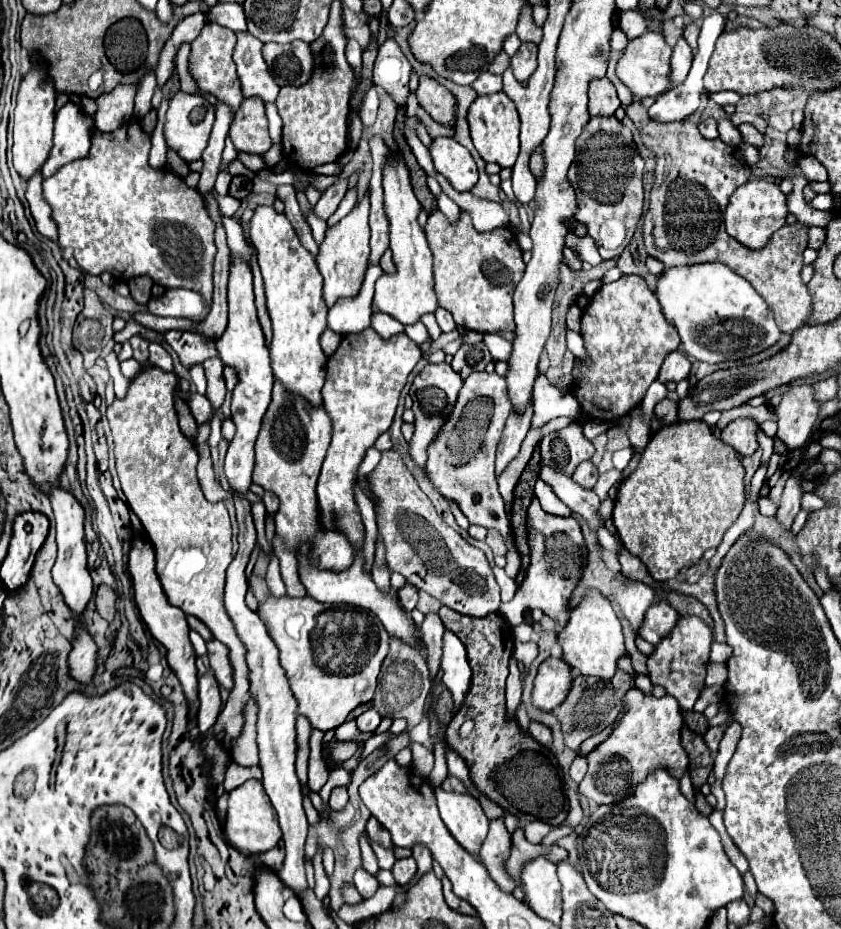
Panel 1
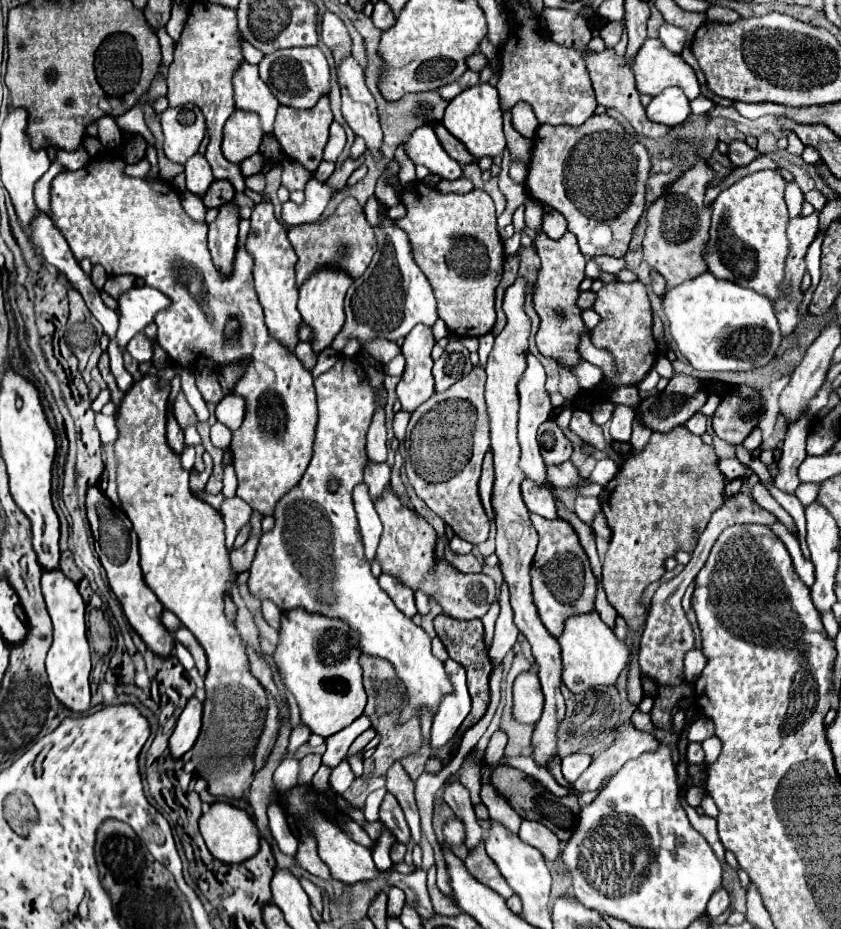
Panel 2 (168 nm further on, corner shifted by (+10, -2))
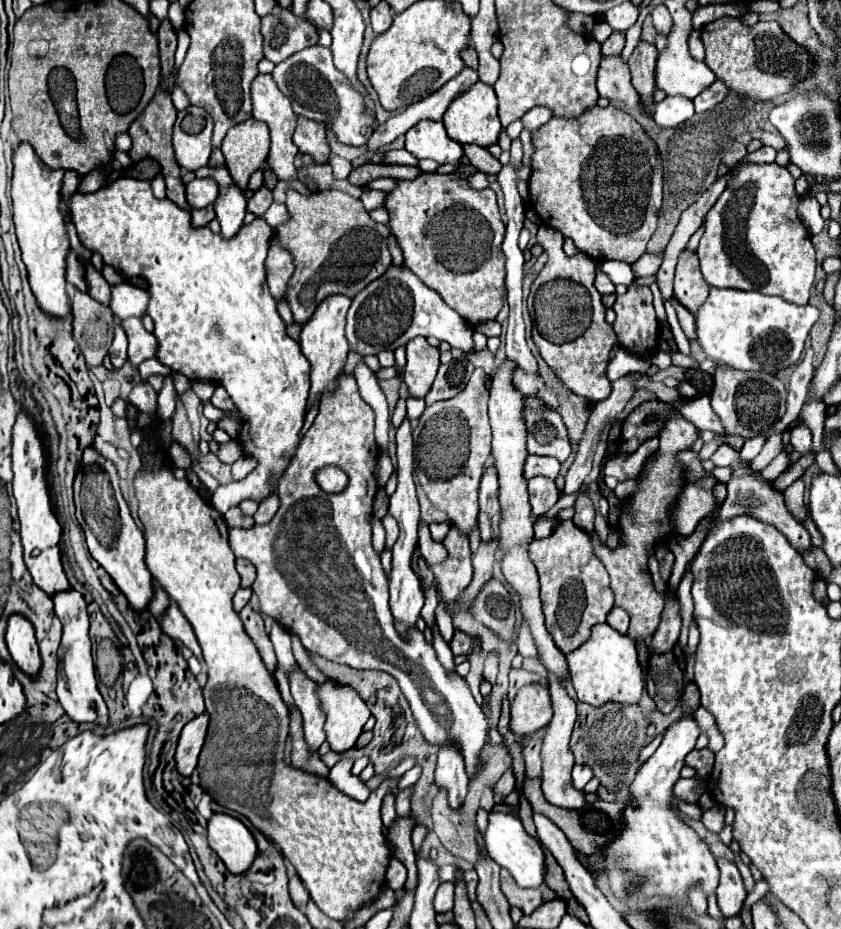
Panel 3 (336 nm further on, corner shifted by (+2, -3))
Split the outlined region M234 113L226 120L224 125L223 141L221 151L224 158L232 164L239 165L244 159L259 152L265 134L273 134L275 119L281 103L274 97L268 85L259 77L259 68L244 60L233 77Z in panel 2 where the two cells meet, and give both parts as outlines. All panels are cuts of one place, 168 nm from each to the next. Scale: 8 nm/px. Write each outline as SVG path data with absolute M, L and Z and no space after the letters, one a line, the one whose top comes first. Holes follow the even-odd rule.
M244 60L233 77L236 109L256 113L264 134L273 134L281 103L259 77L259 68Z
M235 109L223 128L221 151L228 162L240 166L244 159L259 152L265 134L256 113Z

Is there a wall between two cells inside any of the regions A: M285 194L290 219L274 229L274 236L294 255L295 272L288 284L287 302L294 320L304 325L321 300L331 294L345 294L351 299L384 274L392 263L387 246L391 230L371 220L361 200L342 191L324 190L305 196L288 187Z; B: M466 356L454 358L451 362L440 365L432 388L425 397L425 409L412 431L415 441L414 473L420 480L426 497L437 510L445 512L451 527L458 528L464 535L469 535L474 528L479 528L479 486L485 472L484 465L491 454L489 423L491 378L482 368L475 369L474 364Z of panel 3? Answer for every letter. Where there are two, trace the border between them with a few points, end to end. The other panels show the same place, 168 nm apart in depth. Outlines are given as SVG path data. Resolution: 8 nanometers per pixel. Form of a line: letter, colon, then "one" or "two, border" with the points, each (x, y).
A: one
B: two, border (475, 369), (464, 387), (455, 395), (426, 405)

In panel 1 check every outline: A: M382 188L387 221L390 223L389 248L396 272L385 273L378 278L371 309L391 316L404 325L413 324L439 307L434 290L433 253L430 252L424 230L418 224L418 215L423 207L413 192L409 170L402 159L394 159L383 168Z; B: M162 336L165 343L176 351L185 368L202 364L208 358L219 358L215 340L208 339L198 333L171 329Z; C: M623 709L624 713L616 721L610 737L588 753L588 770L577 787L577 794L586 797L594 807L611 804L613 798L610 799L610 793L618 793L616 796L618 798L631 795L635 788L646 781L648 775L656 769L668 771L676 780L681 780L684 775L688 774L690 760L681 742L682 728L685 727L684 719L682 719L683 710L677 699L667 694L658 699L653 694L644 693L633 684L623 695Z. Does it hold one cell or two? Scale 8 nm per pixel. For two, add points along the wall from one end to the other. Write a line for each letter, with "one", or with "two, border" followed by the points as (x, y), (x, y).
A: one
B: one
C: one

